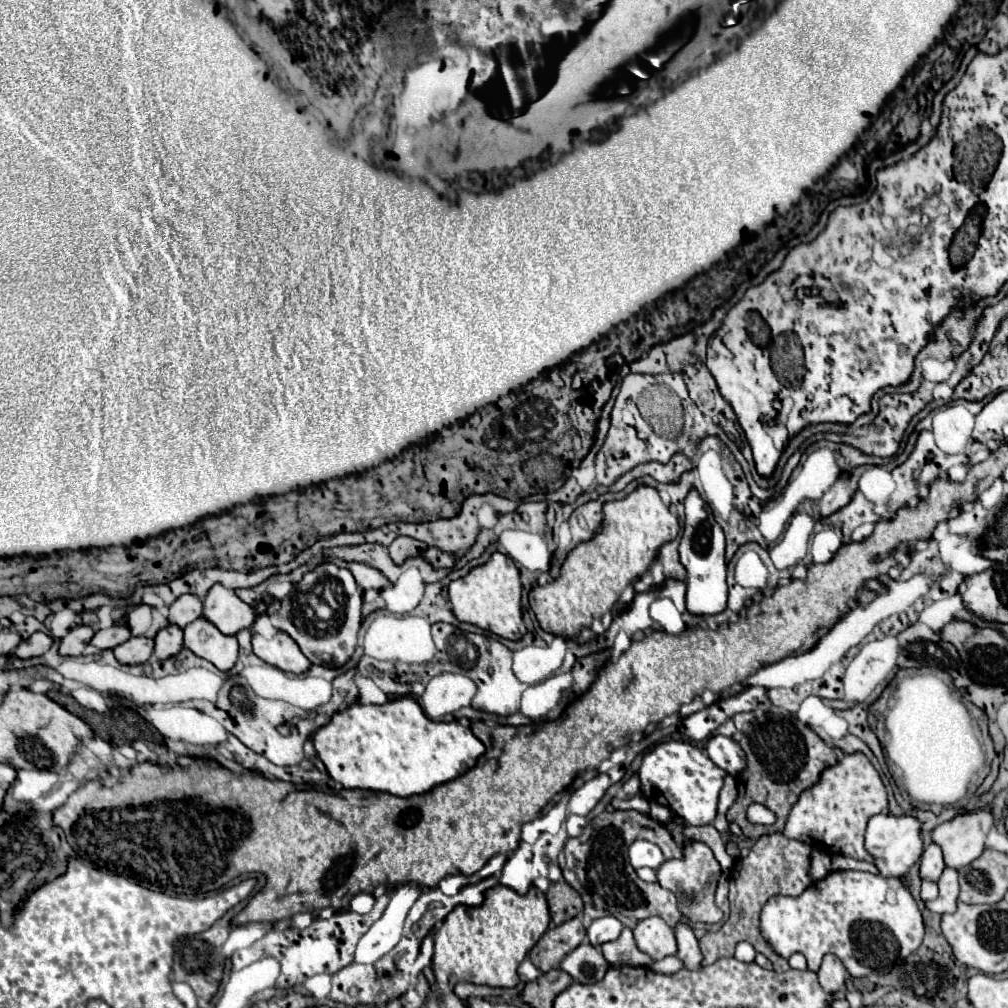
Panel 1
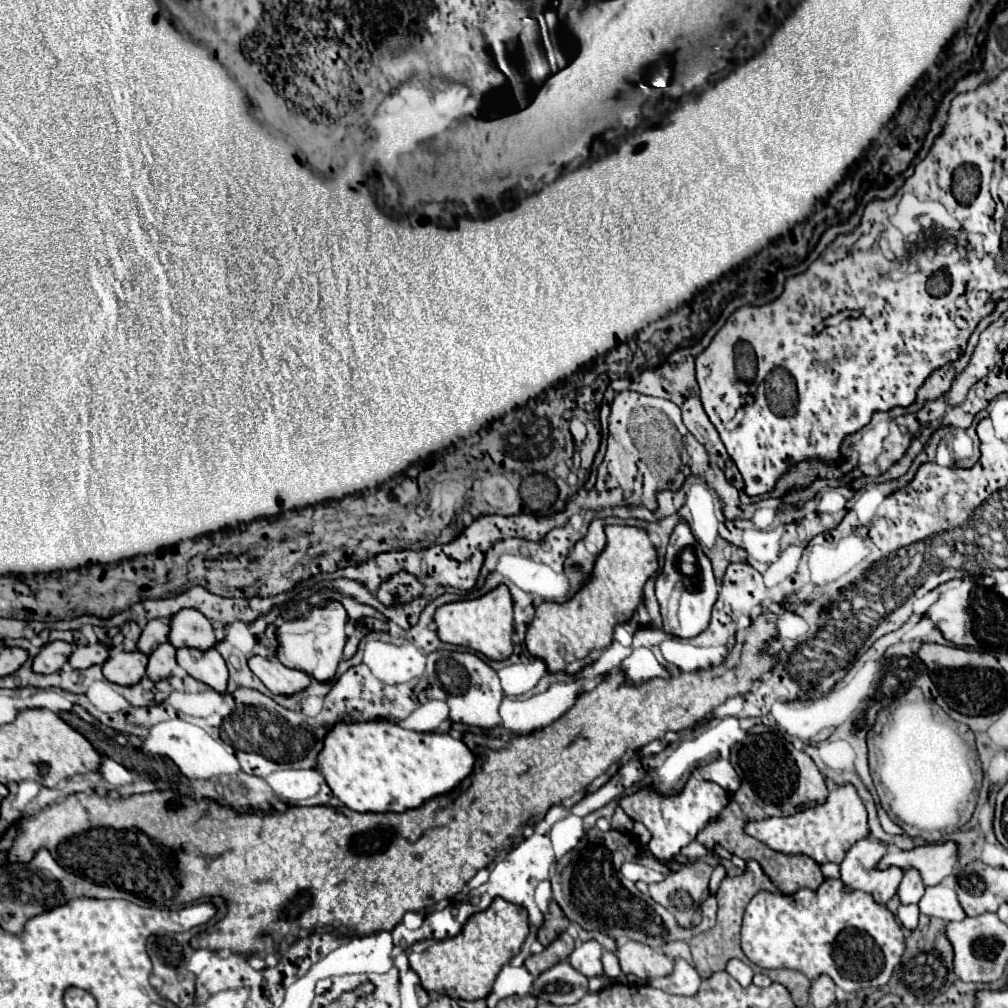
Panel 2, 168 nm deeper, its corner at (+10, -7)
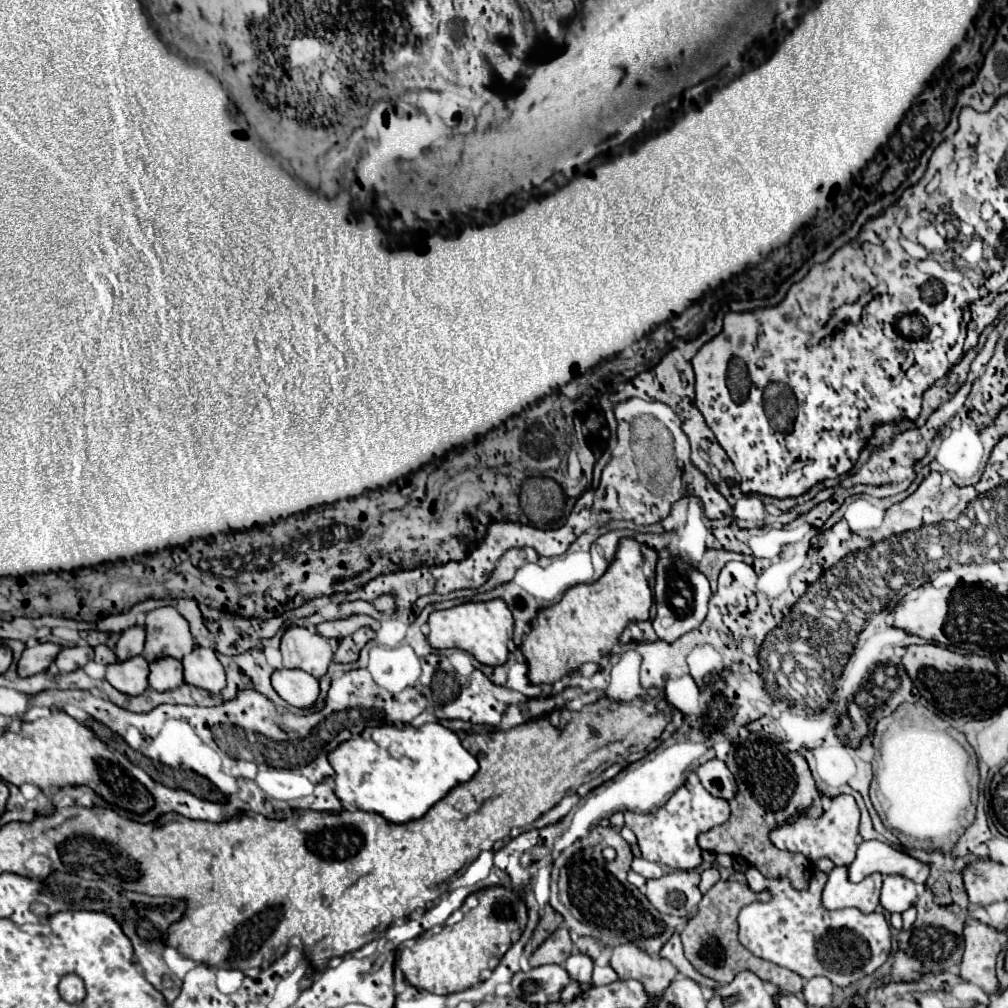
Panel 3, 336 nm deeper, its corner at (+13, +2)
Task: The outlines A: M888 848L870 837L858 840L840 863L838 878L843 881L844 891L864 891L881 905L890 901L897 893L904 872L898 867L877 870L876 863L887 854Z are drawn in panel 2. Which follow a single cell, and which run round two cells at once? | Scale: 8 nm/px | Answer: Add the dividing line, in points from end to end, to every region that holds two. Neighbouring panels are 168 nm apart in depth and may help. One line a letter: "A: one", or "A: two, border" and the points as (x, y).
A: one

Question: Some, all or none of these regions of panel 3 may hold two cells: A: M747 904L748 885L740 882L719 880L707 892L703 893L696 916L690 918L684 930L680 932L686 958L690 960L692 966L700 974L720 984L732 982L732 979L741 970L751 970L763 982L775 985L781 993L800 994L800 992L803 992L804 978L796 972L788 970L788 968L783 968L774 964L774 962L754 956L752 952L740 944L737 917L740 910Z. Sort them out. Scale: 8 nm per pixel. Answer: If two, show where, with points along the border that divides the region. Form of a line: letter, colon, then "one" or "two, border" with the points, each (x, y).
A: one

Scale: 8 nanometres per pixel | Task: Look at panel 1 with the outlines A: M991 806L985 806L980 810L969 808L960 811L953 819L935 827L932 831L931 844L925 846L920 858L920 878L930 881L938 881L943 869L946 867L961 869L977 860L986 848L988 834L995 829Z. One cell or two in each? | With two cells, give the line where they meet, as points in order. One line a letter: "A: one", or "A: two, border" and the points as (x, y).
A: two, border (931, 841), (934, 841), (941, 848), (942, 858), (946, 866)

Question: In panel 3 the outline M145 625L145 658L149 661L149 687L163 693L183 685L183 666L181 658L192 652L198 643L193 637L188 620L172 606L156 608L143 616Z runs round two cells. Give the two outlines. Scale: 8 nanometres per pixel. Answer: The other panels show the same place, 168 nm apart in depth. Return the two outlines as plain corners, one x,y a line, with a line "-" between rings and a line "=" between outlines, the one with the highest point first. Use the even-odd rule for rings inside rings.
172,606
156,608
143,616
145,625
145,658
171,657
181,660
198,643
193,637
188,620
=
171,657
155,658
149,661
149,687
163,693
165,690
176,689
183,685
182,661

